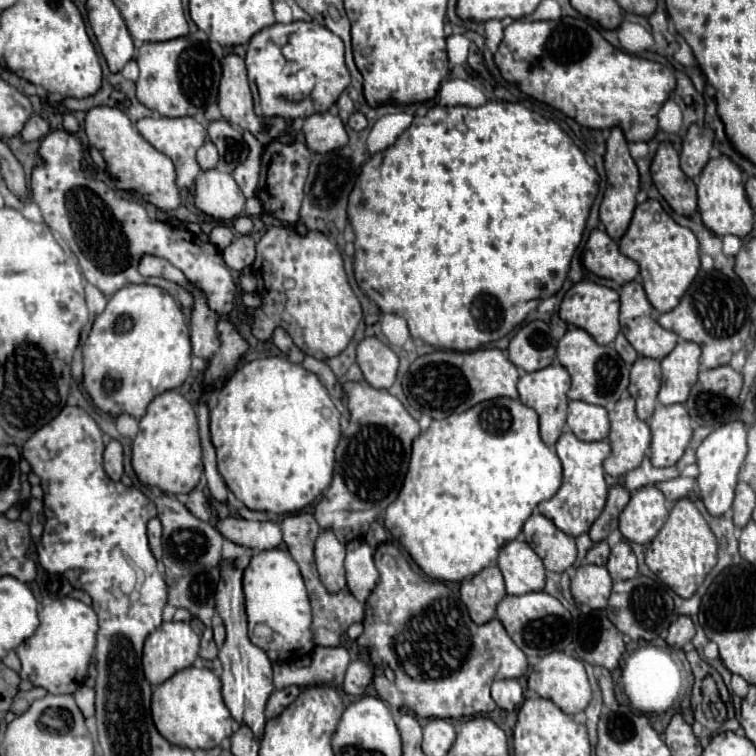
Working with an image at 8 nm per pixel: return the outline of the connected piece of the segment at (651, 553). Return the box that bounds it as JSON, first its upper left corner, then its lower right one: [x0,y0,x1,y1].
[645,499,717,597]

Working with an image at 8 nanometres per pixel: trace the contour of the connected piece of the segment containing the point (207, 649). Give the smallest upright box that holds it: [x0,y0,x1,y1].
[199,629,217,659]

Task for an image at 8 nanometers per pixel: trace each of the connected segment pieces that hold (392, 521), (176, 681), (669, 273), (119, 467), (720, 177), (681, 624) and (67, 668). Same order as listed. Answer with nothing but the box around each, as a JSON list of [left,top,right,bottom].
[[385,397,561,581],[151,667,233,749],[619,199,701,313],[103,439,123,481],[697,155,753,237],[665,615,695,649],[17,597,97,693]]

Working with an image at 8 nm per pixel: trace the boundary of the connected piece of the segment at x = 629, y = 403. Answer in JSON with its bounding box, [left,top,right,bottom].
[603,399,651,477]

